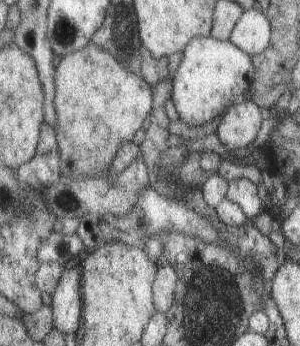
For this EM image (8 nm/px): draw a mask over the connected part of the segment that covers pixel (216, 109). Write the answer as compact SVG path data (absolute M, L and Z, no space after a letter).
M215 36L196 37L185 51L183 62L173 78L173 99L176 101L177 110L181 119L186 124L205 125L215 121L221 115L227 115L231 107L241 103L247 98L249 91L255 85L257 77L257 65L253 56L231 40L220 40Z

